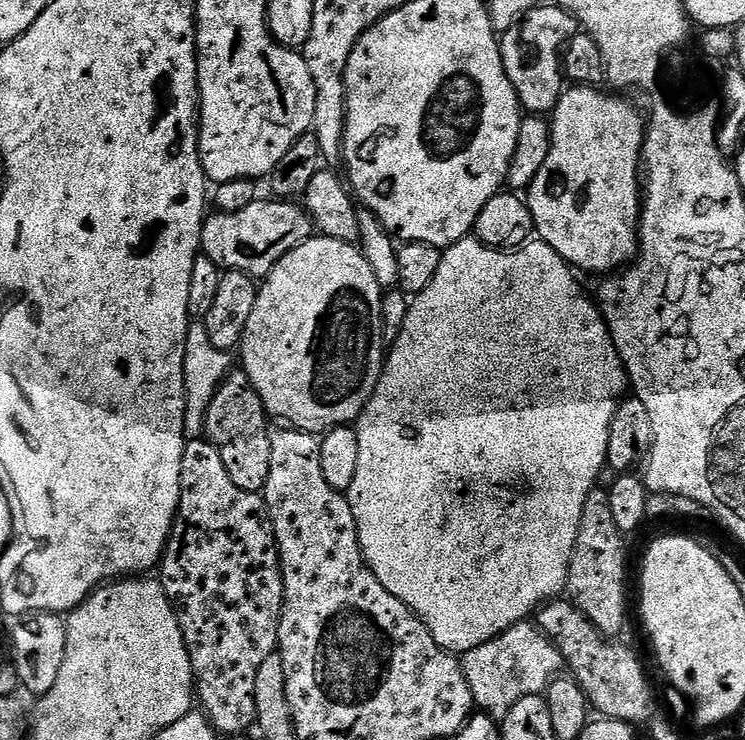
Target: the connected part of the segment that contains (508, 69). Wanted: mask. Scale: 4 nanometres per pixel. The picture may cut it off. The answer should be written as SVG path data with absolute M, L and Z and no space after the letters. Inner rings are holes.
M548 2L541 8L525 7L512 27L503 33L499 41L500 62L525 113L548 114L555 108L562 91L562 49L577 32L575 18Z

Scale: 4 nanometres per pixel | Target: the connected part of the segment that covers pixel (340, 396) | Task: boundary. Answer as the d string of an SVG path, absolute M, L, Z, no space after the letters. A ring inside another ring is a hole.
M323 234L313 235L311 238L306 239L300 243L297 248L290 250L286 255L273 266L272 271L268 273L267 276L263 277L262 283L259 285L256 301L254 302L253 309L250 310L249 321L246 322L246 328L244 330L244 337L240 340L240 347L238 349L238 355L240 355L240 360L242 363L242 370L248 376L249 382L252 384L252 389L260 395L260 400L264 404L265 413L269 417L277 416L277 421L283 422L285 425L291 426L301 432L306 432L309 434L320 434L329 428L339 428L341 426L348 426L353 423L359 417L360 413L364 410L364 405L366 403L366 393L370 388L370 380L368 384L368 367L372 364L372 351L376 348L376 336L378 340L378 325L380 323L380 297L382 295L382 289L380 283L374 278L373 271L370 270L370 266L366 262L363 252L360 251L359 247L355 243L347 244L341 240L336 240L332 236L326 236Z

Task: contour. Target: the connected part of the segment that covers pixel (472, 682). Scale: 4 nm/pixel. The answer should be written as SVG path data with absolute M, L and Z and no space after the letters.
M520 621L484 643L469 649L460 660L473 705L486 714L503 714L524 696L541 693L548 681L563 667L561 654L548 638L529 621Z

